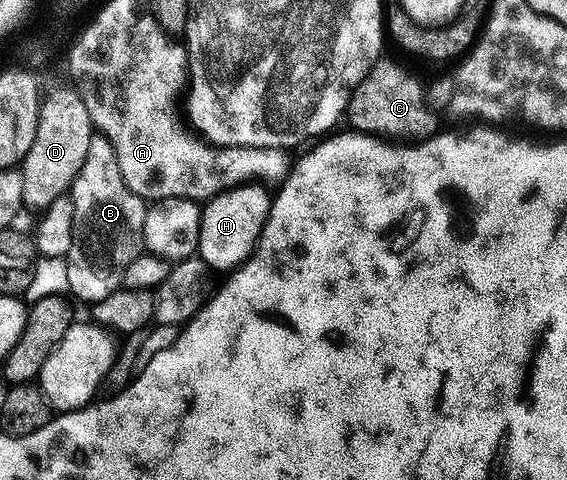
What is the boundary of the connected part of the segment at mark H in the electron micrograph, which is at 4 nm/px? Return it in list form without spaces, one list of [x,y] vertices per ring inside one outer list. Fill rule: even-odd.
[[[254,182],[246,183],[215,196],[200,208],[201,224],[197,250],[200,259],[214,272],[232,272],[248,261],[249,256],[253,254],[269,216],[271,195],[265,191],[268,190],[264,186]]]

